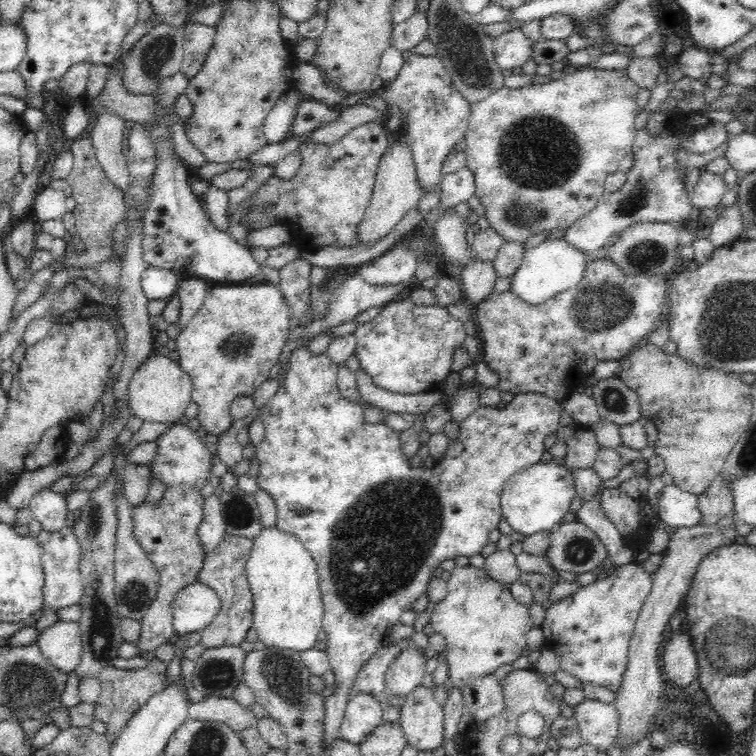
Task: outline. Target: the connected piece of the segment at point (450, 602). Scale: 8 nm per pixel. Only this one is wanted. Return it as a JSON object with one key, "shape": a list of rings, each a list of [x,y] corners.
{"shape":[[[456,565],[446,584],[448,592],[440,602],[434,604],[430,624],[436,633],[444,635],[446,644],[443,651],[448,663],[449,678],[454,687],[462,688],[474,678],[494,673],[503,664],[518,660],[526,649],[526,634],[533,625],[529,607],[520,604],[512,596],[509,585],[494,580],[482,568]]]}

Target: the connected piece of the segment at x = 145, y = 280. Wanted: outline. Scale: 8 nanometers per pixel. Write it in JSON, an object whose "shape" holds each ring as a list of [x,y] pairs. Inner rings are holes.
{"shape":[[[146,266],[141,274],[141,285],[149,300],[160,300],[176,294],[180,276],[165,268]]]}

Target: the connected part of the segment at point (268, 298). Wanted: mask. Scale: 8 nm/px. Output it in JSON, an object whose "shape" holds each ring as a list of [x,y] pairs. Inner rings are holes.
{"shape":[[[270,282],[212,287],[202,306],[181,329],[175,343],[179,365],[190,375],[193,390],[191,402],[198,405],[197,419],[208,435],[220,439],[233,424],[230,404],[238,396],[252,397],[262,382],[268,380],[270,368],[278,363],[280,353],[293,324],[291,311],[278,285]]]}

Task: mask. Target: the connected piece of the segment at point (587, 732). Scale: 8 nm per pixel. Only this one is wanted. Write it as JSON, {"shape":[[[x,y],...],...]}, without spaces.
{"shape":[[[585,698],[574,707],[583,744],[596,746],[597,752],[609,752],[616,747],[619,730],[619,712],[613,703]]]}

